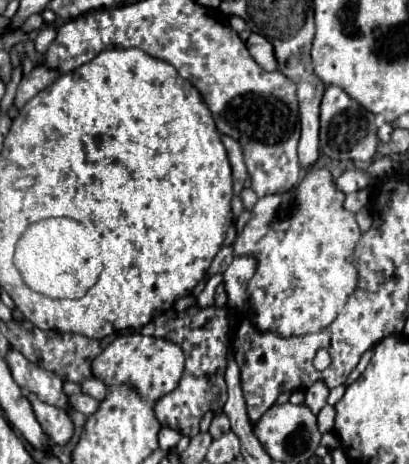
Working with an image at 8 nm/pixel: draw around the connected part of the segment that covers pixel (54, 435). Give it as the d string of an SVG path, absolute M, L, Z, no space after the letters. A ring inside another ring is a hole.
M28 393L28 399L32 403L34 415L36 415L38 423L42 425L46 437L52 443L58 443L58 445L68 443L72 433L74 433L74 423L70 419L70 415L64 409L60 409L60 407L54 407L54 405L48 405L48 403L40 401L32 393Z

